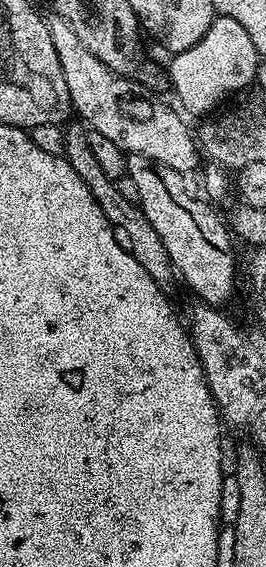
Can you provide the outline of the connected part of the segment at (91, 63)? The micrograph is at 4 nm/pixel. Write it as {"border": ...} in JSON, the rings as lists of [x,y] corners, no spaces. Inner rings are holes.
{"border":[[[51,16],[48,21],[52,43],[56,43],[56,55],[60,59],[60,67],[64,71],[64,83],[68,83],[68,95],[73,112],[78,113],[83,122],[93,132],[112,139],[116,147],[129,155],[144,155],[153,161],[164,163],[164,167],[172,167],[178,173],[189,174],[189,169],[198,165],[200,146],[192,136],[192,129],[182,122],[183,114],[177,108],[169,109],[162,101],[153,101],[150,97],[141,97],[137,81],[129,77],[119,77],[84,43],[63,17]]]}

